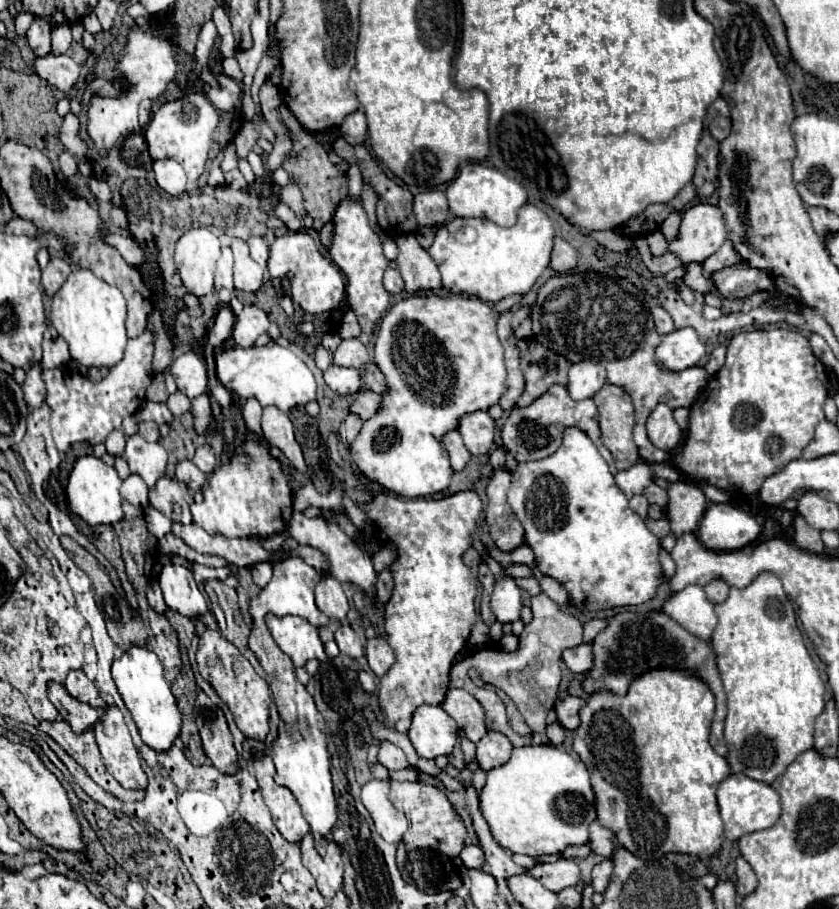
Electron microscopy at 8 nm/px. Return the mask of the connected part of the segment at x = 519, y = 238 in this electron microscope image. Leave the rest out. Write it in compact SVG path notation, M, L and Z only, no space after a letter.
M525 203L517 213L513 227L499 227L479 217L455 217L445 223L429 249L441 273L441 285L455 295L479 297L497 303L509 295L525 295L549 265L553 249L553 223L545 211Z

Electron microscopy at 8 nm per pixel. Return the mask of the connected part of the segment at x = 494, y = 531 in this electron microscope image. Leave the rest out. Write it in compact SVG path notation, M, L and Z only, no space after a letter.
M505 469L495 471L487 485L489 505L485 509L485 521L489 525L493 543L501 551L513 551L525 543L523 525L507 505L509 485L511 485L511 473Z

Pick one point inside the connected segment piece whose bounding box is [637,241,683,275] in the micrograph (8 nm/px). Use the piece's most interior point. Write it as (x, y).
(659, 266)

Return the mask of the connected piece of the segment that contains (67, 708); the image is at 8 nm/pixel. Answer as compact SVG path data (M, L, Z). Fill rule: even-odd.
M49 681L49 701L57 707L61 717L71 725L75 733L83 733L85 729L91 729L99 721L99 711L71 697L63 683Z

